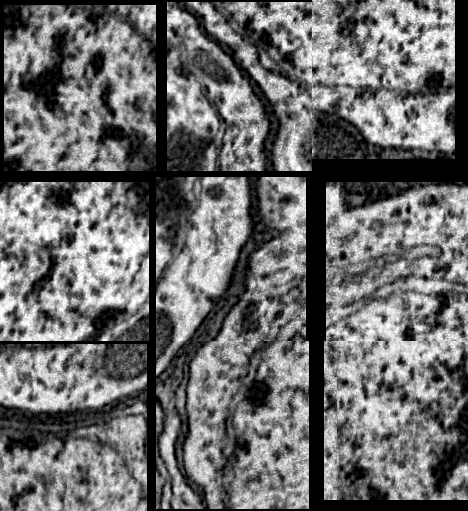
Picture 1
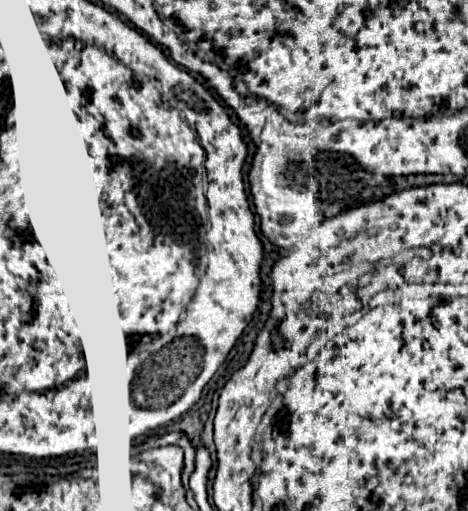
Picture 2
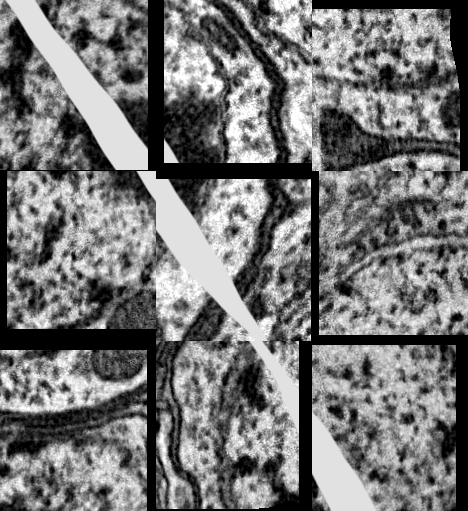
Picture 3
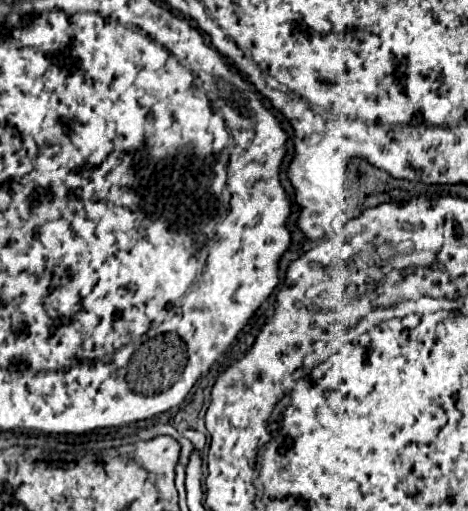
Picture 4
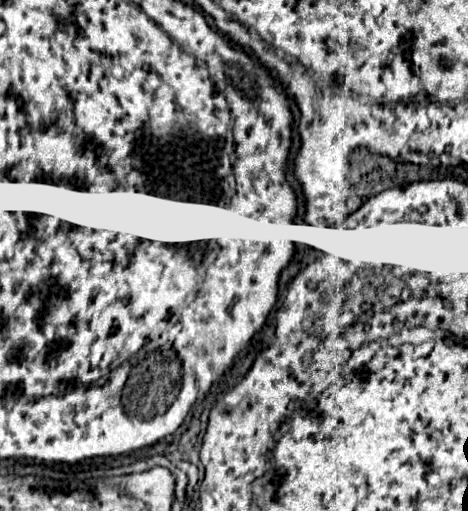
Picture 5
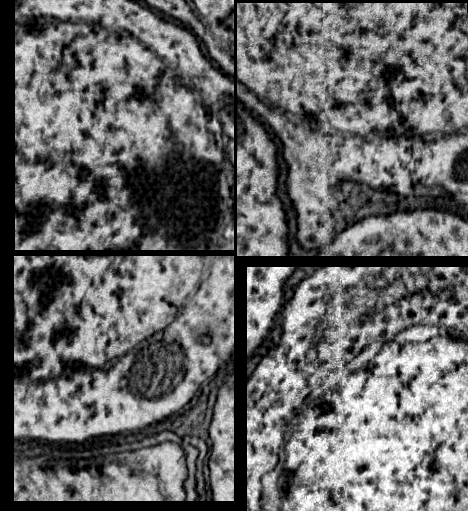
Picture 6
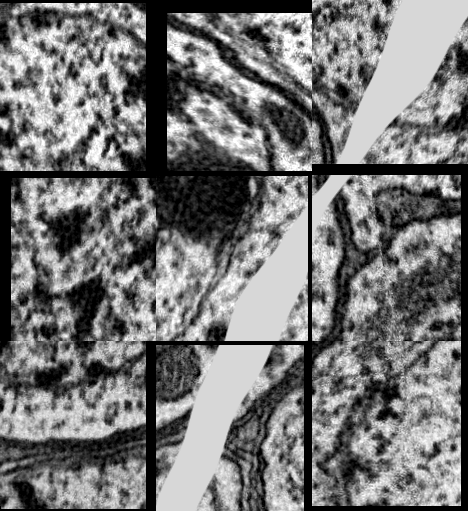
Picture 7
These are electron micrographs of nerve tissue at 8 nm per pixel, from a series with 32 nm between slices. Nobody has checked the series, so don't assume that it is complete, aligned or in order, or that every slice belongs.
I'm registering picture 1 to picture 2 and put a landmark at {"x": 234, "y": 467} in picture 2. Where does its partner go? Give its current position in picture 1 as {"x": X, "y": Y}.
{"x": 209, "y": 437}

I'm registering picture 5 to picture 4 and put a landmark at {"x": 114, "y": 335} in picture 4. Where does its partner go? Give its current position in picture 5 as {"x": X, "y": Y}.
{"x": 111, "y": 353}

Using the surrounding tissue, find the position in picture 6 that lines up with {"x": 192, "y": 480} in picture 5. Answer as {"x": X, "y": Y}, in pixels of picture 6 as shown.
{"x": 202, "y": 452}

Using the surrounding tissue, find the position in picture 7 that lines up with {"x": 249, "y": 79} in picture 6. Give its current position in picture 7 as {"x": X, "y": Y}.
{"x": 304, "y": 78}

